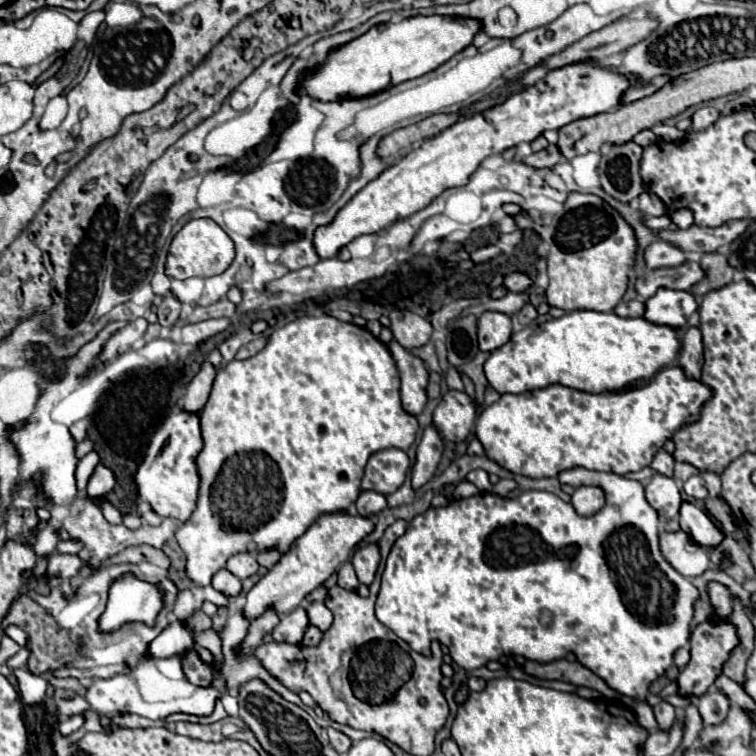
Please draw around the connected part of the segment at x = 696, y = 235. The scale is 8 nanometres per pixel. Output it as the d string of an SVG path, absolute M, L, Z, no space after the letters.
M751 220L745 222L727 222L725 226L719 228L701 228L701 226L691 226L687 230L661 230L661 238L679 246L681 250L701 256L705 252L715 252L721 246L727 246L733 242L733 238L741 236L745 232L745 226L749 226Z

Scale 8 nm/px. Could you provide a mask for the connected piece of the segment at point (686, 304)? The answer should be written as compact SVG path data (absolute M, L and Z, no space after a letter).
M667 288L657 290L657 294L647 298L643 304L645 304L645 314L643 314L645 320L659 326L671 326L677 330L683 330L691 314L697 310L693 294Z

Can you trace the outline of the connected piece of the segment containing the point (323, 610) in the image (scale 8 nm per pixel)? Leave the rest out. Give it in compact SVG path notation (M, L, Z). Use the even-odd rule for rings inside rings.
M309 602L305 610L307 610L307 616L309 616L309 622L313 626L317 626L321 632L325 632L331 626L333 614L323 602Z

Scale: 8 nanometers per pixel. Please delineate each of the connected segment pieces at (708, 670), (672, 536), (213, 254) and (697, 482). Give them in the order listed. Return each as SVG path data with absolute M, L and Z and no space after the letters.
M703 622L703 624L699 624L691 632L691 660L677 678L679 694L685 698L703 696L713 686L715 678L721 674L721 666L723 666L725 658L729 656L729 652L737 646L737 642L739 642L739 638L737 638L737 632L733 630L731 622L719 622L719 624Z
M661 532L659 534L663 558L683 576L701 576L709 568L709 552L697 546L685 532Z
M199 218L199 220L191 220L187 222L173 238L171 248L169 248L169 256L167 256L167 264L165 264L165 274L169 278L191 278L191 276L215 276L221 274L229 268L229 262L233 262L235 258L235 248L233 248L233 240L227 236L227 232L223 228L219 228L213 220L209 218Z
M691 476L685 486L683 486L685 494L695 498L695 500L705 500L707 498L707 486L705 486L705 480L701 476Z

